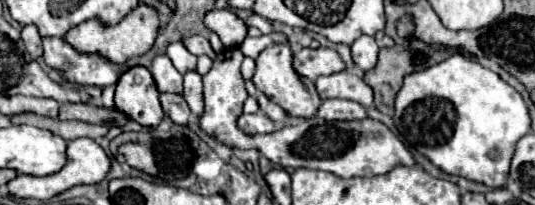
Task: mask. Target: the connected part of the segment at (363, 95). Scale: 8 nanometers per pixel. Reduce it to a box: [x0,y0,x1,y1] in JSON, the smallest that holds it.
[315,70,373,108]

